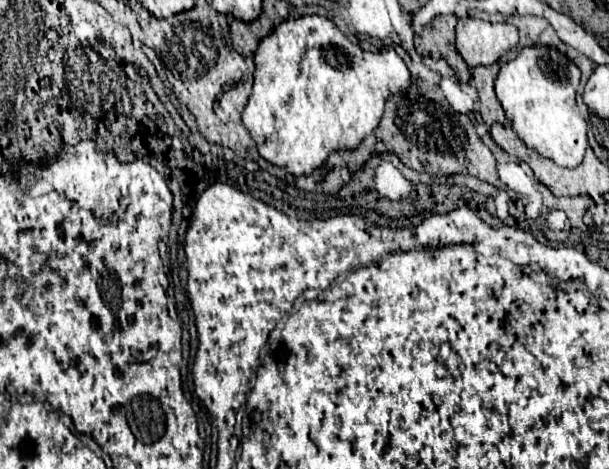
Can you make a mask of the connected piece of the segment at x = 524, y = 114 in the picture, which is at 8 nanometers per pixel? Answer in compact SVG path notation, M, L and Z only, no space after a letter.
M528 46L520 54L502 64L494 82L496 96L520 140L558 166L574 168L582 162L588 148L588 122L580 116L576 104L576 88L580 84L580 68L548 46Z

